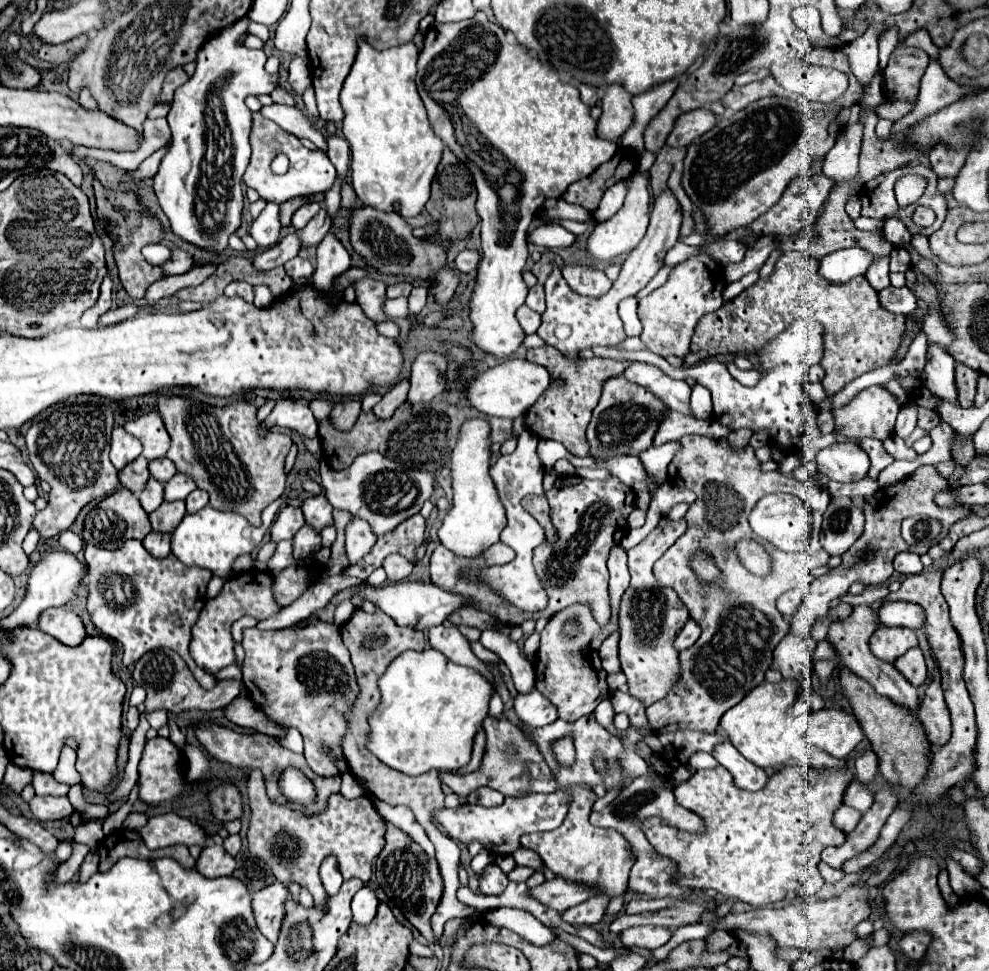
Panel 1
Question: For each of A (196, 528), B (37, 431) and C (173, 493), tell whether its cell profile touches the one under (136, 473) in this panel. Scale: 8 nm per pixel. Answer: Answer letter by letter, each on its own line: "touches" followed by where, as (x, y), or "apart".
A: apart
B: touches (118, 479)
C: apart

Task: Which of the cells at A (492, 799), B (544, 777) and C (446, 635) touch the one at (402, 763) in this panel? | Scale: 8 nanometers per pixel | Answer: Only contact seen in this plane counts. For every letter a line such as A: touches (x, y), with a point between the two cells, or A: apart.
A: apart
B: touches (447, 770)
C: touches (462, 664)

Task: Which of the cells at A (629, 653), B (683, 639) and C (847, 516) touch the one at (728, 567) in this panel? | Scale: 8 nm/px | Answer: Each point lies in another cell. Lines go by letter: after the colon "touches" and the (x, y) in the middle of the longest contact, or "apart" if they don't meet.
A: touches (666, 586)
B: touches (698, 636)
C: touches (821, 530)

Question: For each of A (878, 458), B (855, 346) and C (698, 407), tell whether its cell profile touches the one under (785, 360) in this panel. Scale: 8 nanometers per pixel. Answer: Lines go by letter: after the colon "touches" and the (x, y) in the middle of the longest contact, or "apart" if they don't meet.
A: apart
B: touches (795, 321)
C: touches (704, 387)

